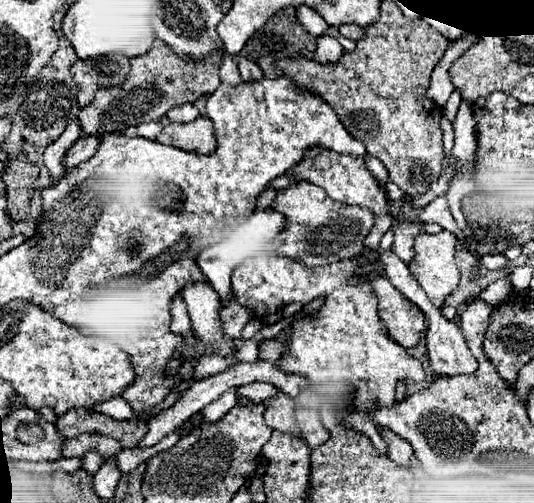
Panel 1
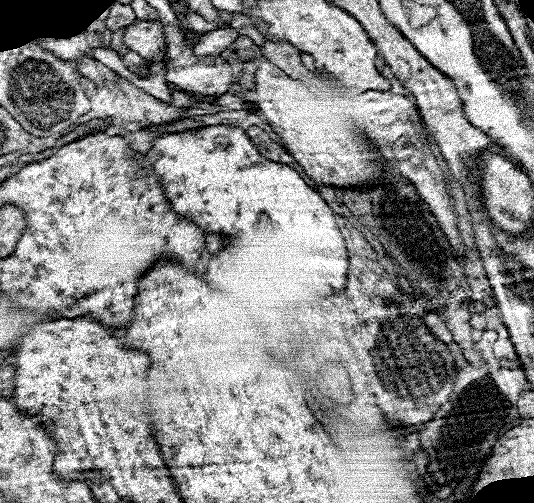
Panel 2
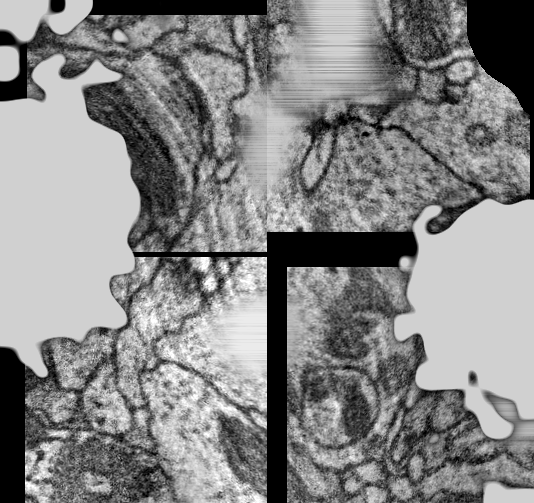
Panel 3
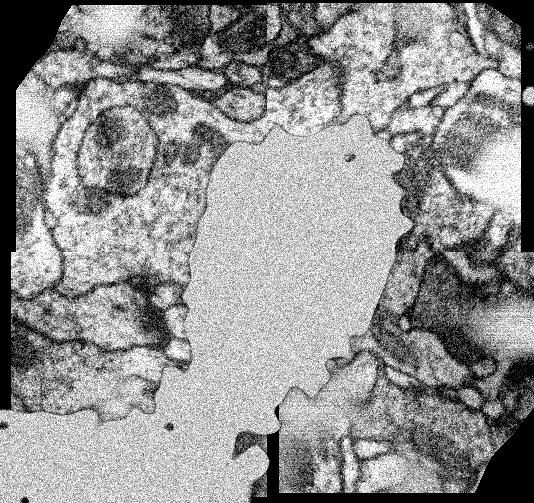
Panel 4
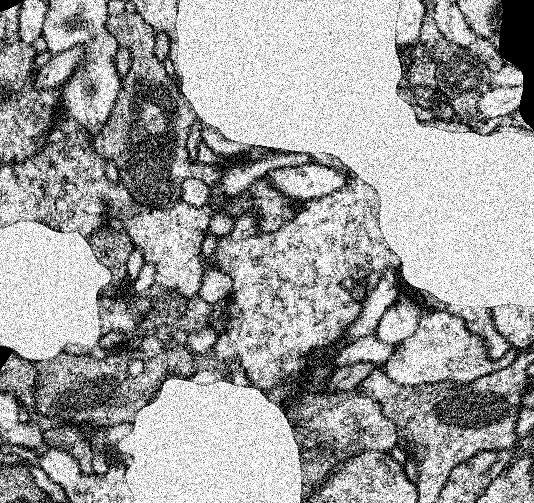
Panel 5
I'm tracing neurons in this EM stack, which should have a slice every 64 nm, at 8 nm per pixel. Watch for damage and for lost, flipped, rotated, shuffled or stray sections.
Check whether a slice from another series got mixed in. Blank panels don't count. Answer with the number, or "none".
2

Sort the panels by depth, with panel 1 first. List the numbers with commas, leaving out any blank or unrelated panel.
1, 5, 4, 3

